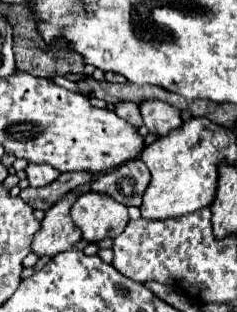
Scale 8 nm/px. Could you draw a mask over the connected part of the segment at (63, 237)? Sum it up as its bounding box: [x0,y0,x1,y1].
[33,193,81,257]

